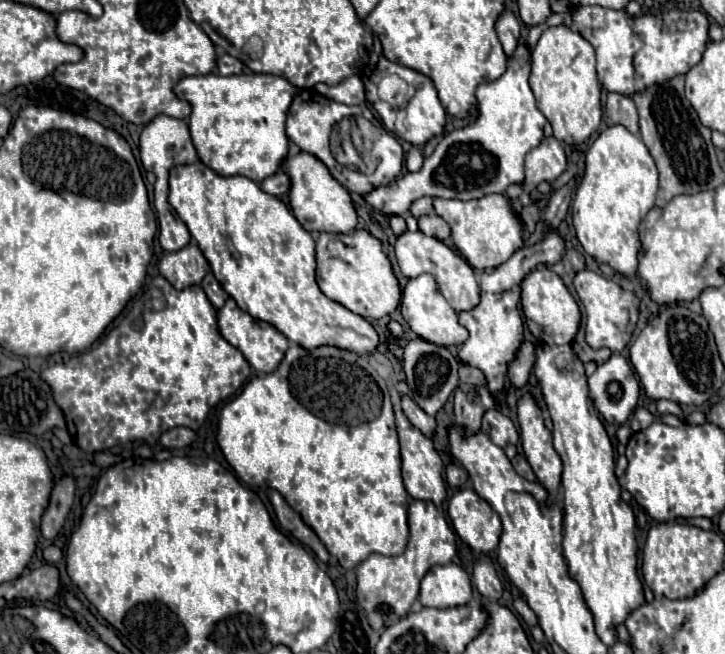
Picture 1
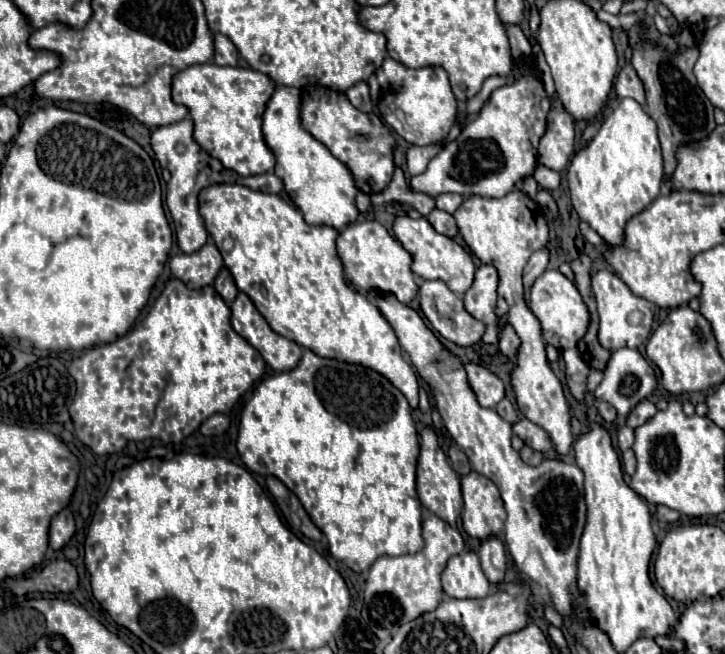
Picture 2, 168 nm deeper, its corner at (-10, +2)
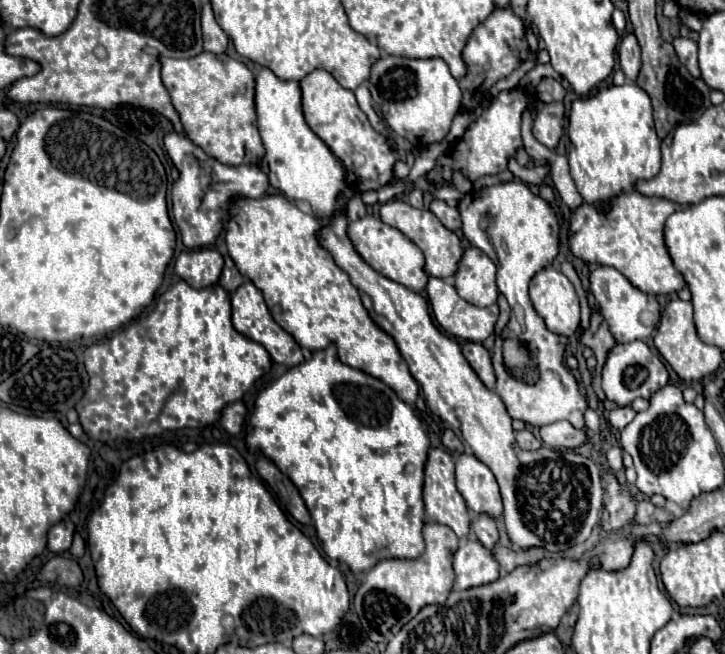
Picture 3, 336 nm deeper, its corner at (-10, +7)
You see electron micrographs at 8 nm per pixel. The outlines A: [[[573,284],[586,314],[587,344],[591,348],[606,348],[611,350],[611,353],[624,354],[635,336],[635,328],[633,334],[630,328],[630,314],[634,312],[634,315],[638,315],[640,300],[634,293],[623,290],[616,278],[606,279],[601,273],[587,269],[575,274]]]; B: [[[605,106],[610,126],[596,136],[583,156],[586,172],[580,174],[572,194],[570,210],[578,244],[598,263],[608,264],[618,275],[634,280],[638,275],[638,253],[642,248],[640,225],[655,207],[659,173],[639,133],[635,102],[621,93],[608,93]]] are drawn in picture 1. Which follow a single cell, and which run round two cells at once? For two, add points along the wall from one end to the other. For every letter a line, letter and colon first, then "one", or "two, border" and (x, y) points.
A: one
B: two, border (610, 124), (621, 124), (637, 134)

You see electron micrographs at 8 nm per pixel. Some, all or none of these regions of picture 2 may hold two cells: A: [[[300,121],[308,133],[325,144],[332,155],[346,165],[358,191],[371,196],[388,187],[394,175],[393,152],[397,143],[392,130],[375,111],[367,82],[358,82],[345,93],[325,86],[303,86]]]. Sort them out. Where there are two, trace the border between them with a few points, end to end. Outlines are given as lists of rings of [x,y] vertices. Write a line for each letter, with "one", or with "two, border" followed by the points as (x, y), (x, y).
A: two, border (345, 92), (349, 101), (361, 111), (374, 111)

